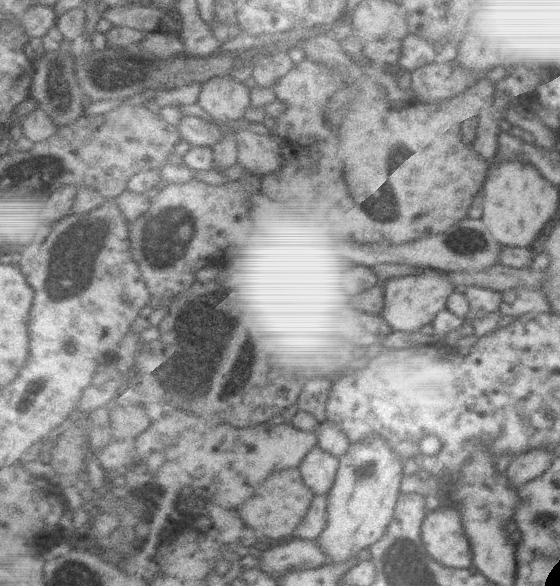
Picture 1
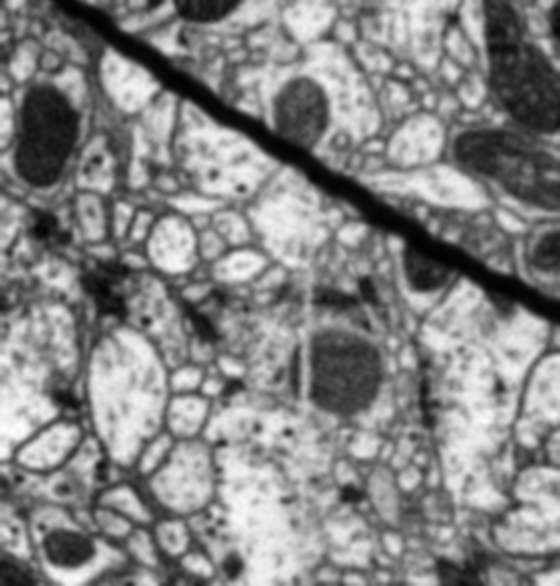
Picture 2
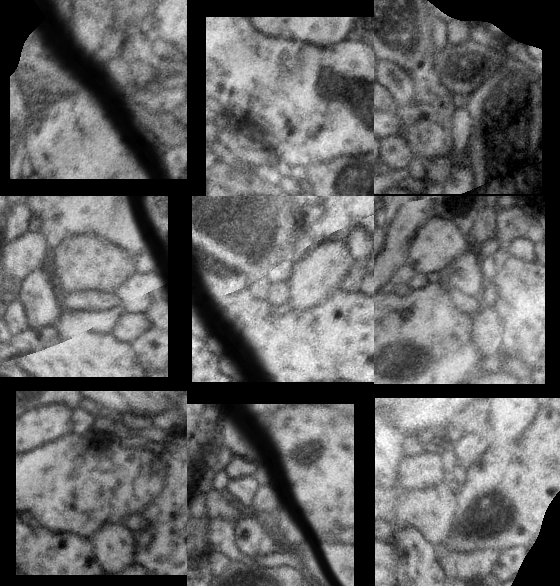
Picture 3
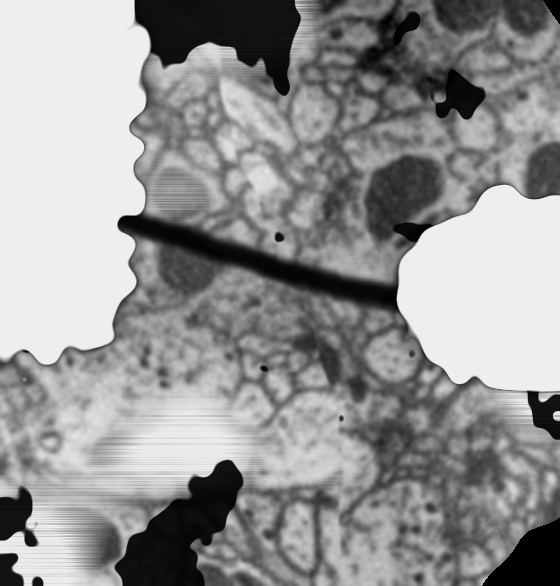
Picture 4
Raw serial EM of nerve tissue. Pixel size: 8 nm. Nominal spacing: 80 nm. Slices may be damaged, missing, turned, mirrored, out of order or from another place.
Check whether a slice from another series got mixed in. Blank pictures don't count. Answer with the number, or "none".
none

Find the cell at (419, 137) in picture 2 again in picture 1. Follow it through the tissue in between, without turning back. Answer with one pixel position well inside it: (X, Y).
(225, 100)

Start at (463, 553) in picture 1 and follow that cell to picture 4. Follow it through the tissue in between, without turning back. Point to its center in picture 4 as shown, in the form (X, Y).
(296, 539)

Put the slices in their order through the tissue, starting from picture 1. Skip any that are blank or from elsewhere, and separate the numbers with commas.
1, 3, 2, 4

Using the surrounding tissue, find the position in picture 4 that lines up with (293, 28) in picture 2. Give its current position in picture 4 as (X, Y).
(477, 149)

